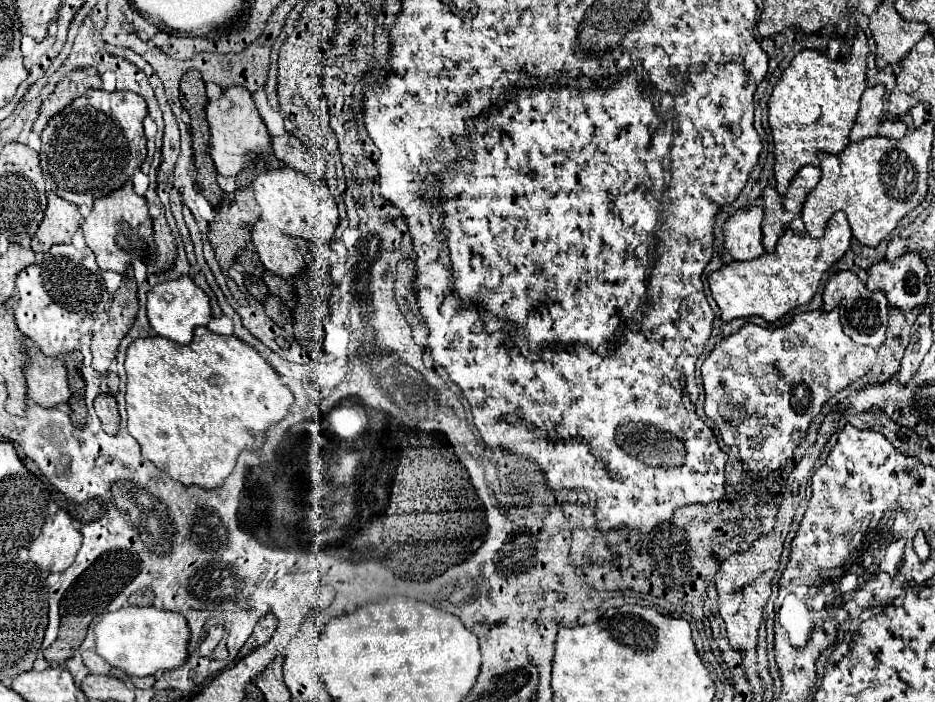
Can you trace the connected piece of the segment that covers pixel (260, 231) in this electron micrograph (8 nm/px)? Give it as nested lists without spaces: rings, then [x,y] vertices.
[[[259,219],[251,229],[251,241],[261,263],[265,265],[265,269],[273,271],[279,277],[293,277],[297,271],[303,269],[303,255],[307,243],[299,237],[275,231],[269,223],[261,221],[263,219]]]

